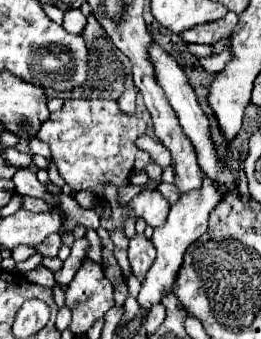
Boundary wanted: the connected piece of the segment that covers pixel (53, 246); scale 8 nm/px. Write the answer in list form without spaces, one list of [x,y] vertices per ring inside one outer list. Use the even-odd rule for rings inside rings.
[[[50,234],[50,236],[48,236],[44,242],[40,242],[40,246],[36,246],[34,250],[36,250],[38,254],[42,254],[42,256],[50,256],[50,258],[54,258],[54,256],[58,254],[60,246],[62,246],[60,236],[58,236],[58,234]]]

